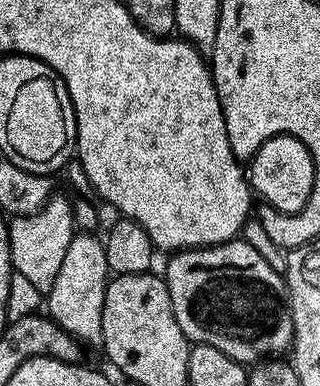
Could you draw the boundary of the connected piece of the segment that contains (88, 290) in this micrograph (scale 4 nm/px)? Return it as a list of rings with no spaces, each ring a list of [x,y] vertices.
[[[93,234],[75,235],[70,246],[67,247],[63,266],[56,275],[55,286],[47,295],[47,301],[49,301],[47,312],[51,319],[86,345],[93,343],[96,345],[100,341],[103,298],[105,288],[111,279],[104,243],[98,237],[96,240],[95,236]]]

